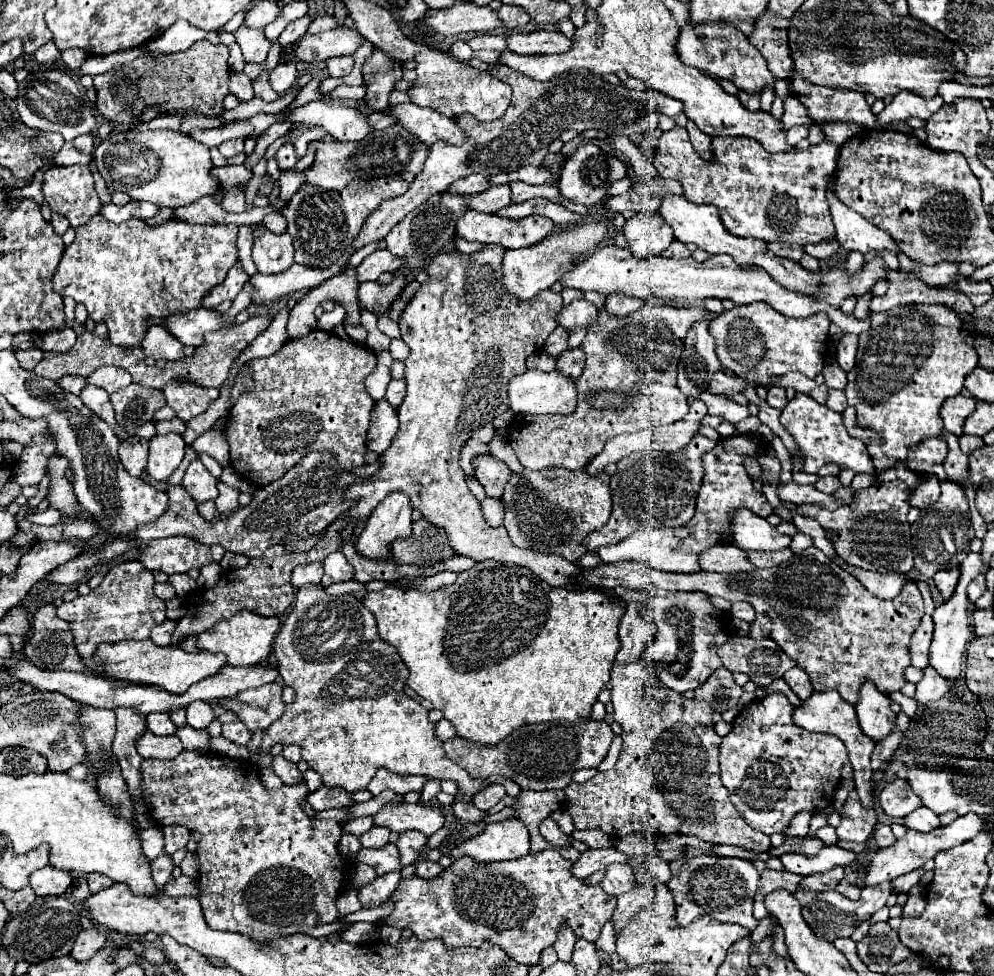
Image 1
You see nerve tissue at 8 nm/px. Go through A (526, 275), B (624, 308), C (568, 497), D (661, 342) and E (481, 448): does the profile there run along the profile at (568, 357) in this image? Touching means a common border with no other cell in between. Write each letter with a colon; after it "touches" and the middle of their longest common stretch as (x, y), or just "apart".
A: apart
B: apart
C: apart
D: touches (584, 361)
E: apart

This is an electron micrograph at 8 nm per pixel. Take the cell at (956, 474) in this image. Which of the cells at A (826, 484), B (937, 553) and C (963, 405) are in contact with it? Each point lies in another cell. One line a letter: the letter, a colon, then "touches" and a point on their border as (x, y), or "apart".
A: apart
B: touches (955, 482)
C: touches (952, 433)

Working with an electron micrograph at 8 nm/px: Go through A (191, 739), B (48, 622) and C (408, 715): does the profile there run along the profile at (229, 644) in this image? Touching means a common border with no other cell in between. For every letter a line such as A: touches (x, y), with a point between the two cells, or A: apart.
A: apart
B: apart
C: touches (276, 634)

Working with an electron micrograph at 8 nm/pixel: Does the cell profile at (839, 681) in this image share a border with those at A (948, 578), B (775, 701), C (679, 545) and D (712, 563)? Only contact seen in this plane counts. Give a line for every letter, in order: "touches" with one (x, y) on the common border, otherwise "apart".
A: apart
B: apart
C: touches (653, 567)
D: touches (727, 573)

